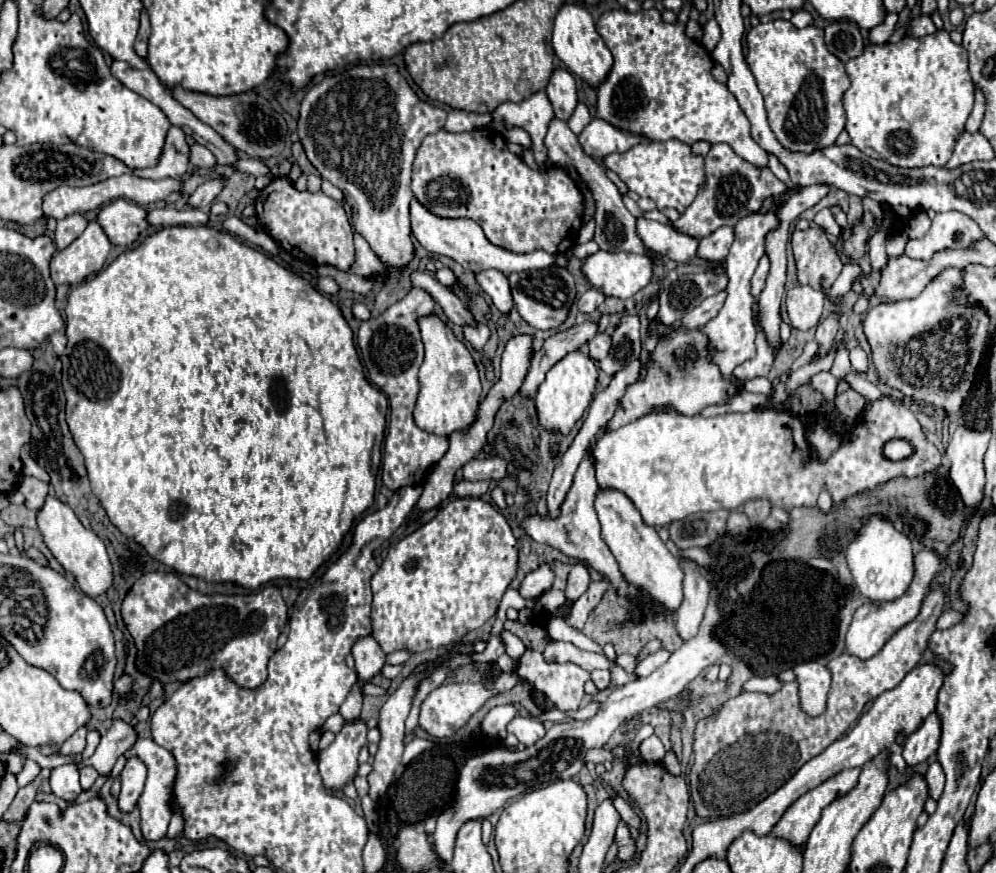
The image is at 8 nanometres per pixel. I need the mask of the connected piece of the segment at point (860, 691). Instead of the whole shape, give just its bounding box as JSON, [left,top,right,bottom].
[689,587,943,819]

